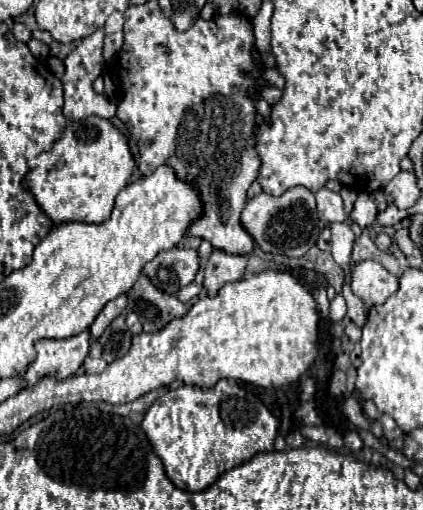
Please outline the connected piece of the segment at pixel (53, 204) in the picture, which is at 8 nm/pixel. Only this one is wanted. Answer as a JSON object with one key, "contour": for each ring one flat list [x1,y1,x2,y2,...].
{"contour":[[86,117,68,123,62,137,46,153,38,155,22,183,54,225,76,219,84,223,104,223,112,213,116,195,128,185,132,169,134,157,126,137,108,119]]}

